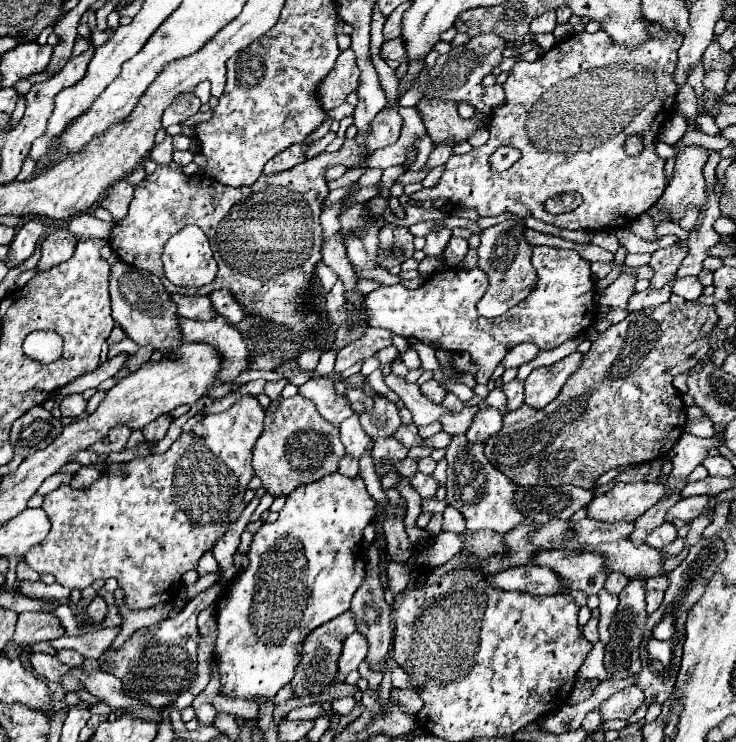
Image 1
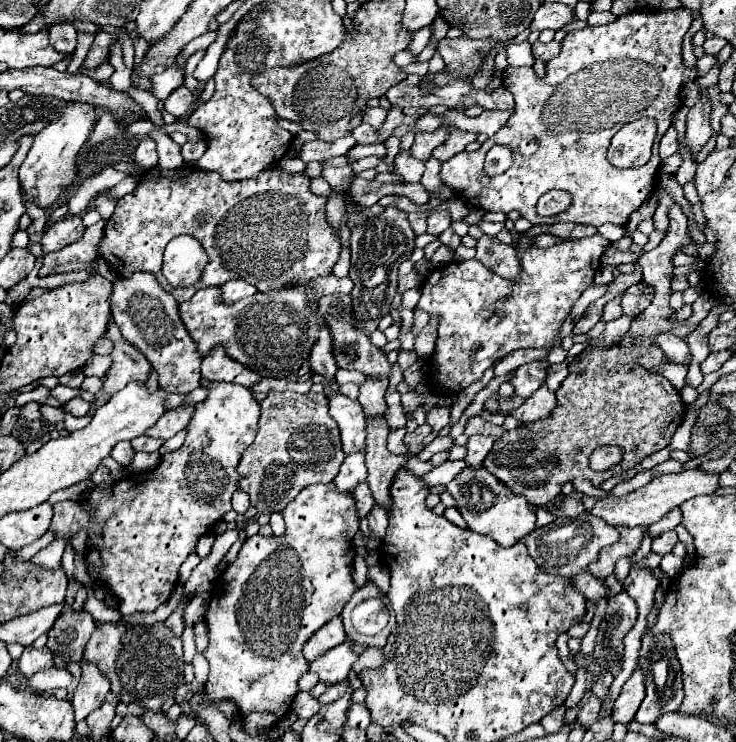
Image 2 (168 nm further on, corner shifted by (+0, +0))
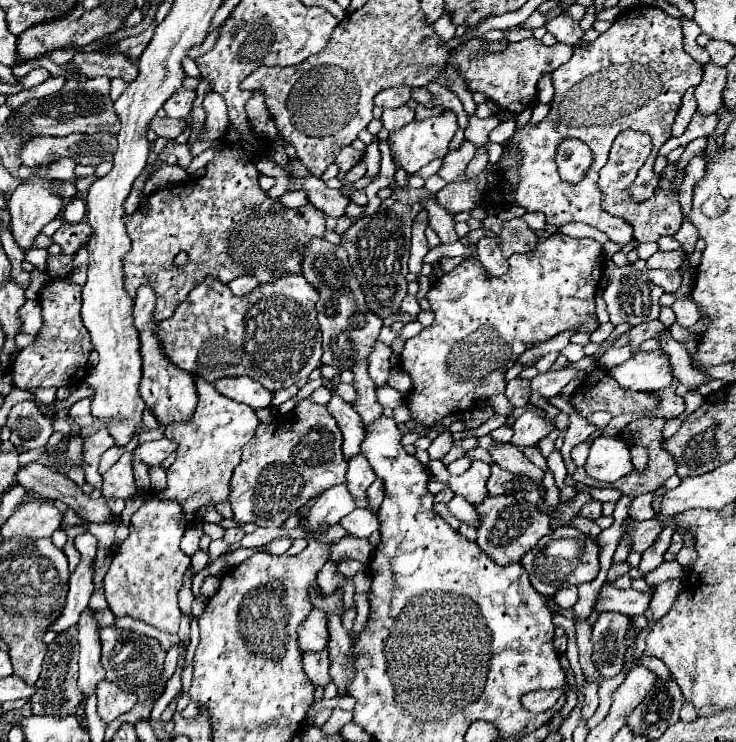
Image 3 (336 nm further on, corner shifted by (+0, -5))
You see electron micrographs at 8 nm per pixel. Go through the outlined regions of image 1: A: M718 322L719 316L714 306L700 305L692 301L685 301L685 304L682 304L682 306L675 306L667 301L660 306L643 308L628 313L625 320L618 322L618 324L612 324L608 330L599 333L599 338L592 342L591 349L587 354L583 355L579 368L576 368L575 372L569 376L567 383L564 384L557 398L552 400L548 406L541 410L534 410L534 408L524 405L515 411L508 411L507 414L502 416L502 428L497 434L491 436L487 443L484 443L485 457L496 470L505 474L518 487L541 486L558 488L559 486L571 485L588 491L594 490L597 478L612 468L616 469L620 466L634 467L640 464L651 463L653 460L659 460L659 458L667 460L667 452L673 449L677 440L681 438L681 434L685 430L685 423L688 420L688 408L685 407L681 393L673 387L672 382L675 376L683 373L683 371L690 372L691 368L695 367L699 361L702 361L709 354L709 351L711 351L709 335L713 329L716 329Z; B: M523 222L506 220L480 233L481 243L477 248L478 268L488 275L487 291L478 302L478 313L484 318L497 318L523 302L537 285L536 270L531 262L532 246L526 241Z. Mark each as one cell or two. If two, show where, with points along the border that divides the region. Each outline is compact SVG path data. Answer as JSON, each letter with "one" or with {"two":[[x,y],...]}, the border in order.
{"A":"one","B":"one"}

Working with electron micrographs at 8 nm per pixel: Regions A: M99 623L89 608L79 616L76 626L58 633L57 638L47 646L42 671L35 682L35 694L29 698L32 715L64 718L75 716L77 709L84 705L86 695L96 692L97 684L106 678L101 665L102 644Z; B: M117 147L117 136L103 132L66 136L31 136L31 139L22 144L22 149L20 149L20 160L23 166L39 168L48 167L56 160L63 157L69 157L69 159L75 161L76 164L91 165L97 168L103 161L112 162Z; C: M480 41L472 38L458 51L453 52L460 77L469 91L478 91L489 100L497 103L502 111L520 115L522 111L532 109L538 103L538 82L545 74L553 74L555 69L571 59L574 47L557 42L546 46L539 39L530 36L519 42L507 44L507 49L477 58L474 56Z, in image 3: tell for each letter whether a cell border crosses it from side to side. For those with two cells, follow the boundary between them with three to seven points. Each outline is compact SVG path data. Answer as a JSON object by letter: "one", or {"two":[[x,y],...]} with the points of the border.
{"A":{"two":[[76,626],[76,641],[78,643],[77,687],[85,696]]},"B":"one","C":"one"}

